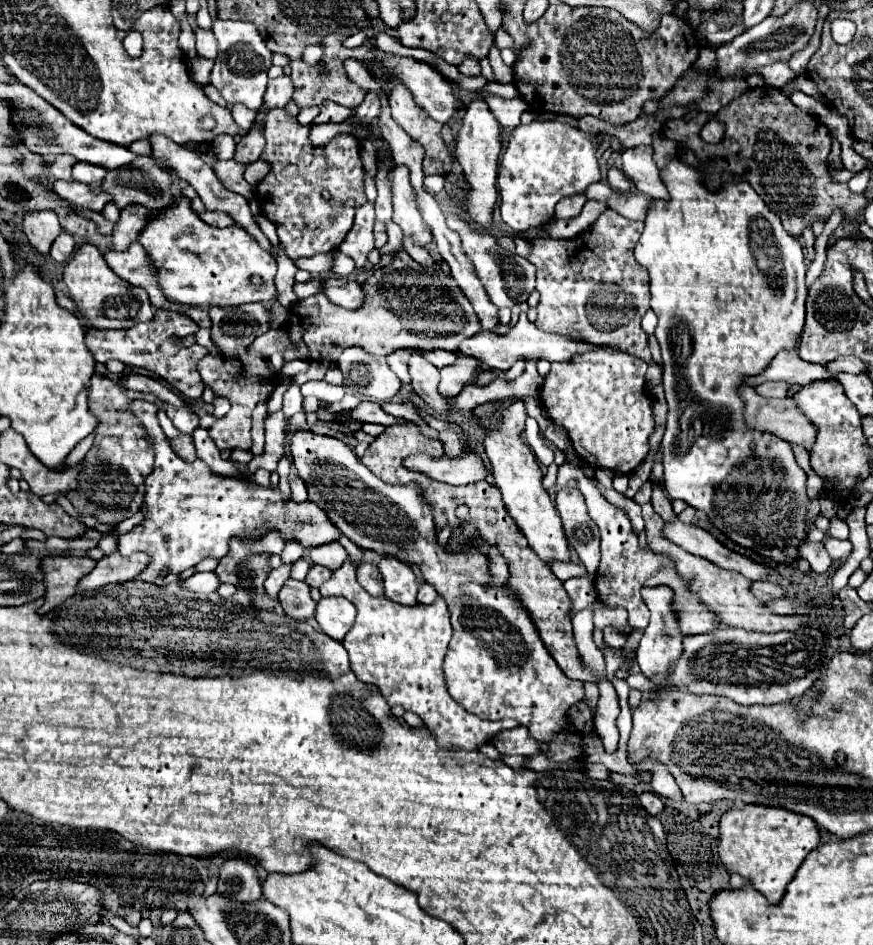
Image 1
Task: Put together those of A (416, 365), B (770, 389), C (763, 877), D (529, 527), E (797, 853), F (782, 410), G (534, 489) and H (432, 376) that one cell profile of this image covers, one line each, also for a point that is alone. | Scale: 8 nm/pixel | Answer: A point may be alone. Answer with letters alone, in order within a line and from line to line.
A H
B
C E
D G
F

